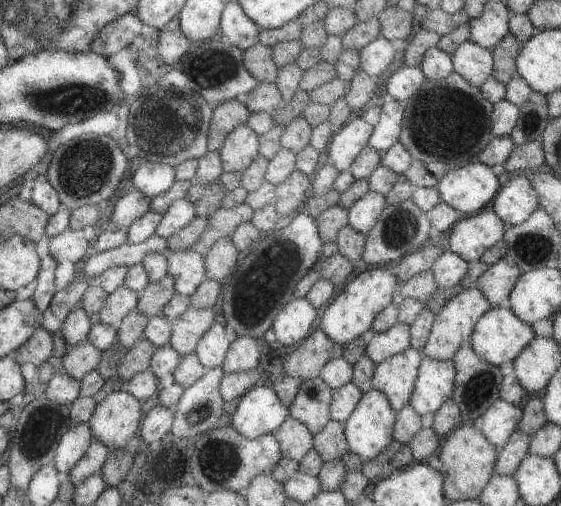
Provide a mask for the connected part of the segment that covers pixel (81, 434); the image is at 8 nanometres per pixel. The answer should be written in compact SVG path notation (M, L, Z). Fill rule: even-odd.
M88 422L71 425L58 439L52 463L61 474L73 467L73 464L84 455L93 441Z

